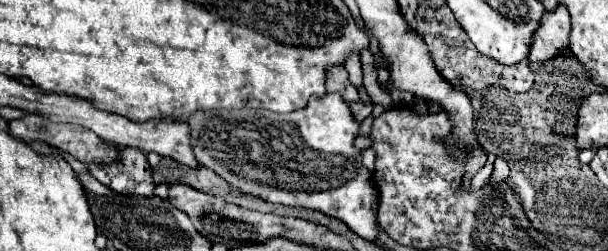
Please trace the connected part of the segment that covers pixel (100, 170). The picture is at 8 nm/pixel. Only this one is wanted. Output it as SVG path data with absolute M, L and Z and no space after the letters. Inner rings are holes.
M133 147L121 149L121 161L111 165L89 163L91 175L121 195L153 197L157 185L153 181L153 169L147 163L147 155Z

